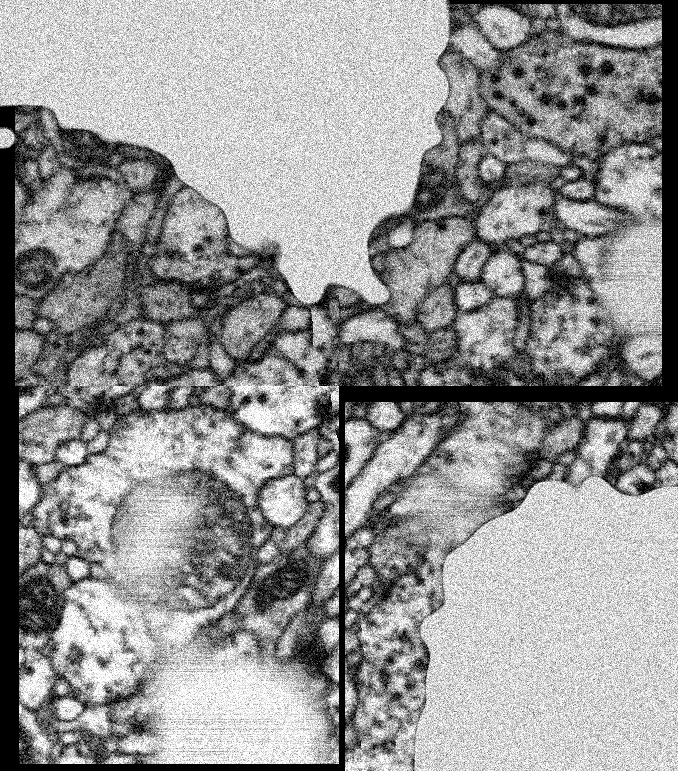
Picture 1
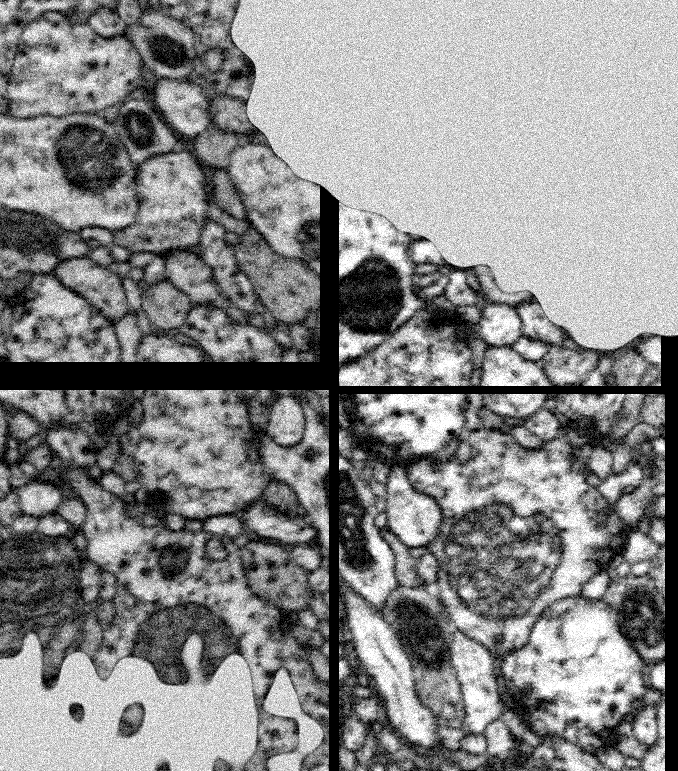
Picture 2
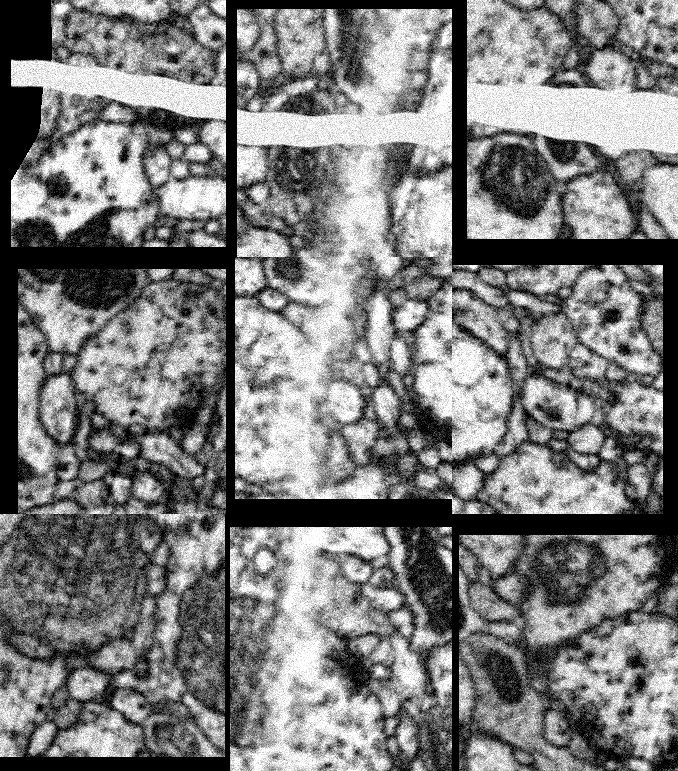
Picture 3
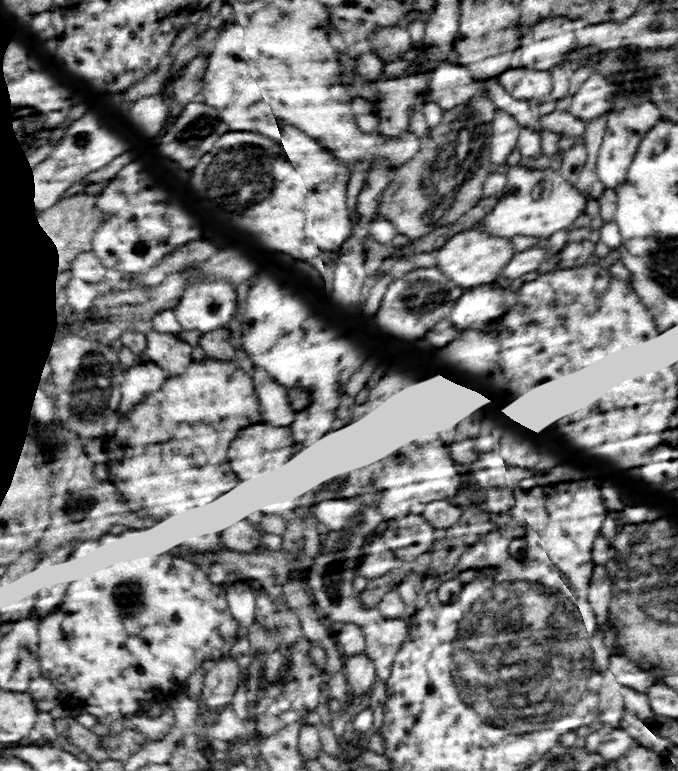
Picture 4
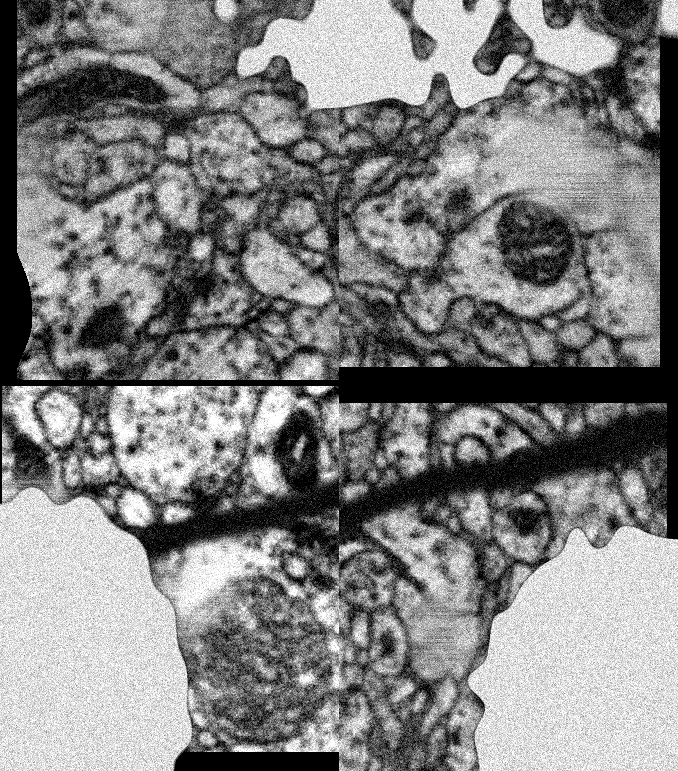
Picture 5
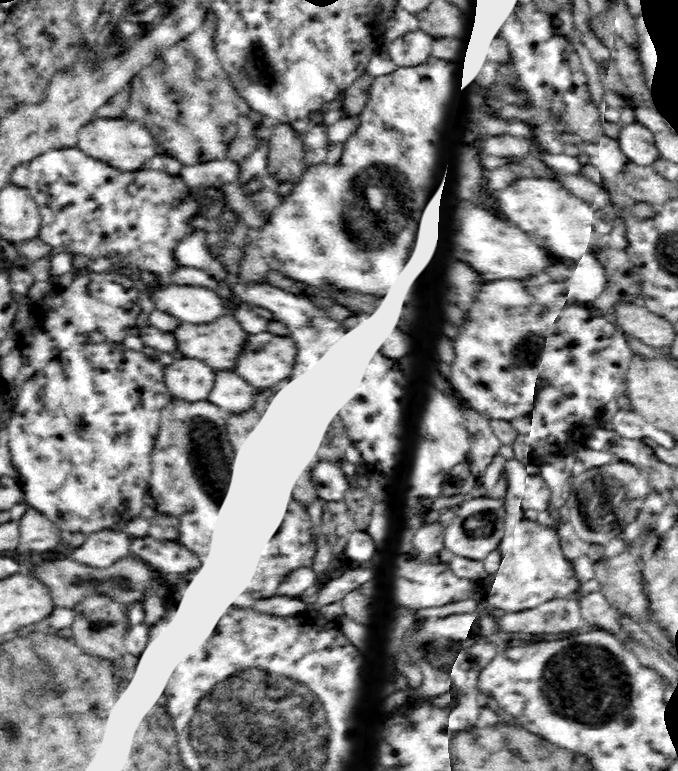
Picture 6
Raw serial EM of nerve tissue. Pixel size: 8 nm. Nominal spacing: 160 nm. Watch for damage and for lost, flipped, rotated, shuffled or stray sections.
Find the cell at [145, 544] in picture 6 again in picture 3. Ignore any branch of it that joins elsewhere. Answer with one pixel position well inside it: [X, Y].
[159, 449]

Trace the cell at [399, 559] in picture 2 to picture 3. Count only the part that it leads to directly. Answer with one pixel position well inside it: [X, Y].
[484, 600]

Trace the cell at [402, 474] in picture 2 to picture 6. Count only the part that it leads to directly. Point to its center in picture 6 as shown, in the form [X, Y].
[476, 529]

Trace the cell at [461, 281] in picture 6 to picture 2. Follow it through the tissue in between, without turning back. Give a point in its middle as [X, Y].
[166, 307]

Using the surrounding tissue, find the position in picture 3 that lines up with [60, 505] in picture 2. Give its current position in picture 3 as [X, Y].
[136, 494]

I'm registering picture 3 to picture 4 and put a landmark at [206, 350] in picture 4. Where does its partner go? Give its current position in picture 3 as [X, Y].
[551, 439]

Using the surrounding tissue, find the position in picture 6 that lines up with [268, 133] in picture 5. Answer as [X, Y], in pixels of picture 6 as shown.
[111, 157]

